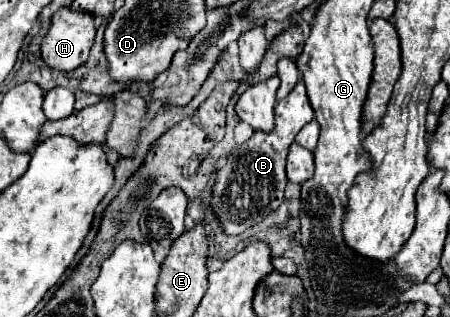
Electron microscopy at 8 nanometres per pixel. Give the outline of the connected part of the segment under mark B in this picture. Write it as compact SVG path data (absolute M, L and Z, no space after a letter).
M298 81L298 85L292 89L292 93L286 99L278 101L274 111L276 111L274 129L268 133L254 131L254 135L246 143L230 151L230 155L222 161L222 165L216 171L210 207L224 235L244 233L246 229L264 221L284 201L284 187L288 181L284 167L286 167L288 147L294 143L294 137L298 135L300 127L314 119L314 111L302 81Z

